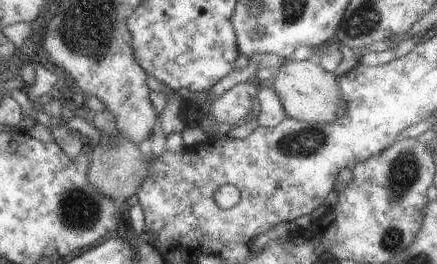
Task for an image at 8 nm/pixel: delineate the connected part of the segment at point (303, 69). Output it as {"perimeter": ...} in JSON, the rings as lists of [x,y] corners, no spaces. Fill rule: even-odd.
{"perimeter":[[[284,58],[284,62],[272,70],[270,90],[276,92],[280,104],[284,106],[286,118],[294,118],[298,122],[310,124],[328,124],[344,114],[344,100],[340,98],[340,88],[336,86],[336,78],[328,74],[320,64],[312,64],[310,60],[294,60]]]}

